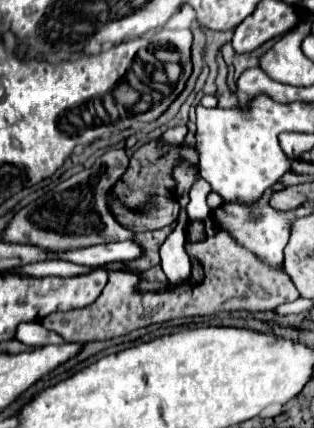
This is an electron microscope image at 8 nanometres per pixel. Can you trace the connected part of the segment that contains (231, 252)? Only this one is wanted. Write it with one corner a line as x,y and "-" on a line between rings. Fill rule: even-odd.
219,230
216,236
208,236
202,242
192,243
186,240
185,248
192,260
192,274
182,284
182,290
136,294
132,286
138,282
138,278
130,276
128,272
114,272
108,276
108,284
94,304
82,310
52,312
42,320
42,326
58,332
68,342
82,344
88,340
94,342
94,340
124,336
132,330
176,318
210,316
210,314
234,312
234,310
264,312
284,302
294,302
298,298
298,290
294,282
282,268
272,268
264,264
260,258
248,252
248,248
238,244
228,230
-
188,284
198,284
198,286
188,286

